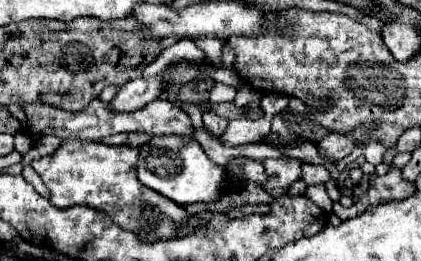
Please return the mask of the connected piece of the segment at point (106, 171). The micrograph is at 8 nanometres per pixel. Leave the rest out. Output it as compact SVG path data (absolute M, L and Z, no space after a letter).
M67 139L55 153L51 153L51 155L45 155L45 157L41 157L41 159L35 159L33 163L31 163L31 167L35 169L35 173L41 177L41 181L49 187L49 191L51 191L51 201L57 205L57 207L69 207L69 205L75 205L75 203L85 203L85 205L89 205L89 207L95 207L95 209L101 209L103 213L107 213L109 217L113 217L113 215L119 215L121 213L121 221L115 221L115 223L121 223L121 227L125 227L127 231L133 231L143 243L155 243L155 241L163 241L163 239L173 239L173 237L177 237L177 225L179 223L183 223L187 217L189 217L189 213L183 209L183 207L179 207L177 203L173 203L171 199L165 199L165 197L161 197L161 195L157 195L157 191L149 191L149 187L143 187L139 181L137 181L137 149L129 149L129 147L107 147L107 145L101 145L101 143L93 143L93 141L79 141L79 139Z

